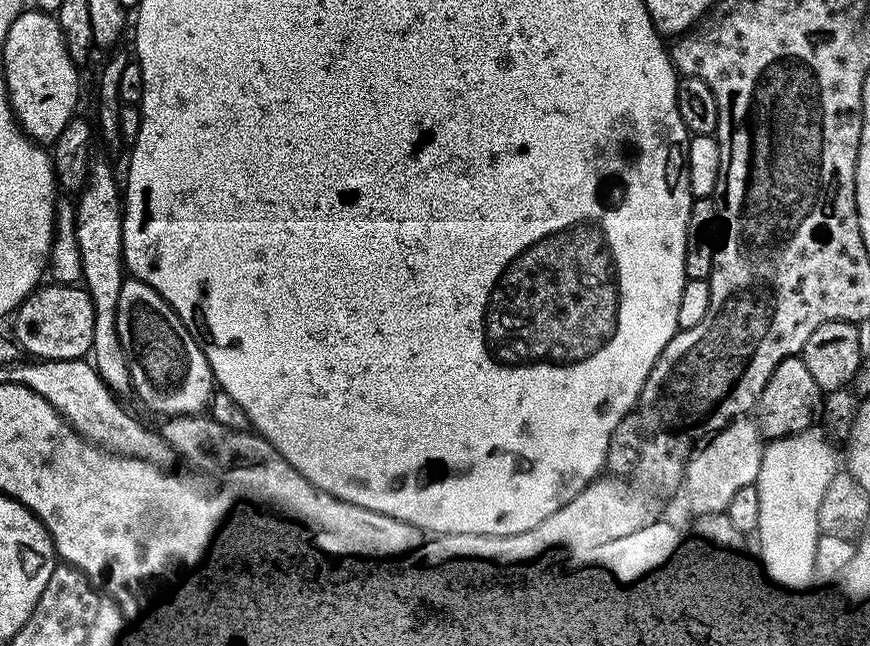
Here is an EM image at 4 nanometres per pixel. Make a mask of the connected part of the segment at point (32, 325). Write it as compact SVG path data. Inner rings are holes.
M51 283L36 289L16 308L12 338L23 353L39 360L68 361L87 357L94 336L95 309L83 287Z

